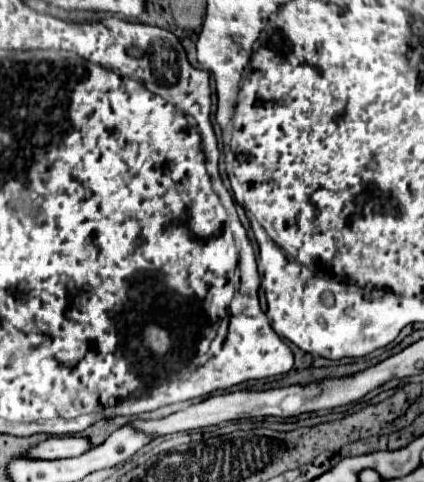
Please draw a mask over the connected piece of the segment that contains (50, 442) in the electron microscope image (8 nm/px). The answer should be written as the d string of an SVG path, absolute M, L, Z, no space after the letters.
M48 437L36 447L24 451L20 457L28 459L66 459L78 457L90 449L90 441L82 437Z

